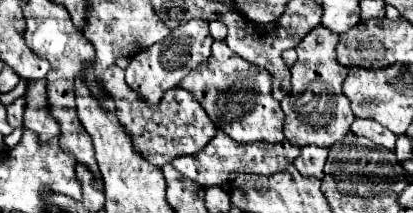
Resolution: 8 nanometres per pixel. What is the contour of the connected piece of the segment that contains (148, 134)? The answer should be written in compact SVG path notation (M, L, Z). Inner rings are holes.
M118 65L110 67L106 75L102 75L102 81L118 105L118 119L122 119L122 125L126 125L134 135L134 147L138 147L138 151L142 151L142 155L158 167L170 163L174 157L198 153L216 135L216 127L202 105L180 87L168 89L160 103L150 107L134 89L126 85L124 70Z

